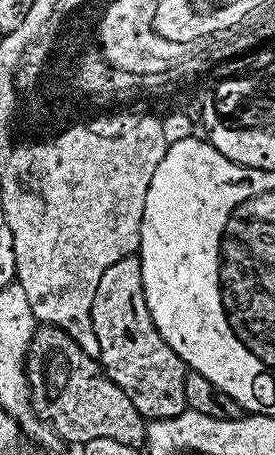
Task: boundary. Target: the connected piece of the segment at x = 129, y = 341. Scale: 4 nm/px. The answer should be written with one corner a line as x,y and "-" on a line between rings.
137,255
115,261
99,280
97,299
93,302
93,331
97,334
101,354
99,362
107,377
131,397
131,405
139,409
146,421
174,419
187,409
185,405
185,362
163,341
151,313
147,309
143,289
143,269

